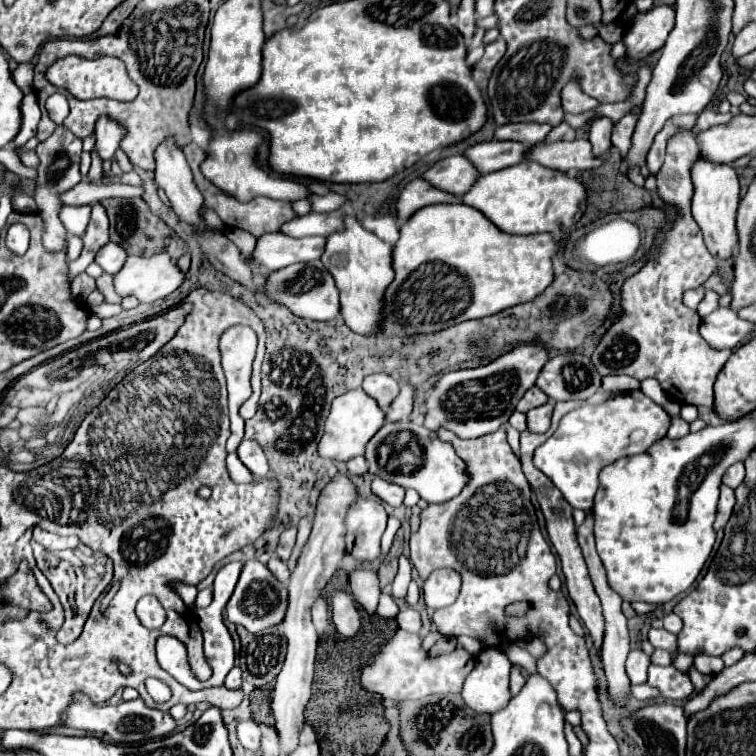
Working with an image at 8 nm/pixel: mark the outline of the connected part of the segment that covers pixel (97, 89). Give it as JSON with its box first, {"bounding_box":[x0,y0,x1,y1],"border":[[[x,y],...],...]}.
{"bounding_box":[47,56,139,100],"border":[[[65,56],[49,66],[47,80],[71,92],[77,100],[91,100],[91,98],[103,98],[103,96],[115,98],[115,100],[133,100],[139,92],[135,82],[127,76],[125,64],[119,58],[111,58],[111,56],[101,56],[95,60],[87,60],[81,56]]]}

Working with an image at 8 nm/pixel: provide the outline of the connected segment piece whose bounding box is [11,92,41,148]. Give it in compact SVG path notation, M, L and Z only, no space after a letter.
M33 92L23 98L21 112L23 112L23 124L21 124L21 130L19 130L17 138L11 142L11 148L19 148L29 138L35 136L35 130L37 130L39 118L41 118L41 110L39 110L39 104L37 104L37 96Z

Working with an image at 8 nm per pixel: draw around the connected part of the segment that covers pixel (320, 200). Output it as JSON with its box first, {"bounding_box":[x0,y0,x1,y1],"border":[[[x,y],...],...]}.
{"bounding_box":[311,194,349,212],"border":[[[325,194],[325,196],[311,196],[311,202],[313,202],[313,212],[333,212],[345,204],[349,204],[349,198],[341,196],[341,194]]]}

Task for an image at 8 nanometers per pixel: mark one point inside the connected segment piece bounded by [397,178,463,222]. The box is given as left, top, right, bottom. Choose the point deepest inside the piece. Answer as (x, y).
(417, 194)

